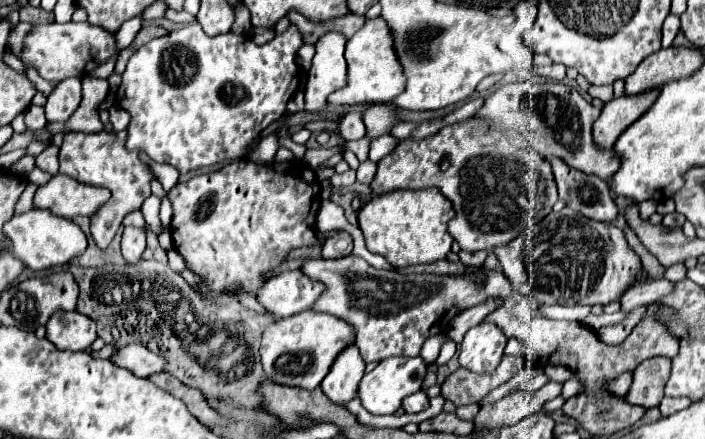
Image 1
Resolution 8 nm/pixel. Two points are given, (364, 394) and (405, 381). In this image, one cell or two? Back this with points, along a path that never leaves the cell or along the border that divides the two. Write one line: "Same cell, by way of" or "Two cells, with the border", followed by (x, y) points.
Same cell, by way of (385, 386)

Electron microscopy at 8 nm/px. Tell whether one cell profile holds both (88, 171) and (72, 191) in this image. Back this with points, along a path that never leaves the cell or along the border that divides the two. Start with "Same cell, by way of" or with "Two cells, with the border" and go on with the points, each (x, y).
Two cells, with the border (59, 173), (65, 174), (78, 182), (105, 187), (105, 189), (110, 190), (111, 198), (106, 203), (103, 203), (103, 206), (91, 217)

